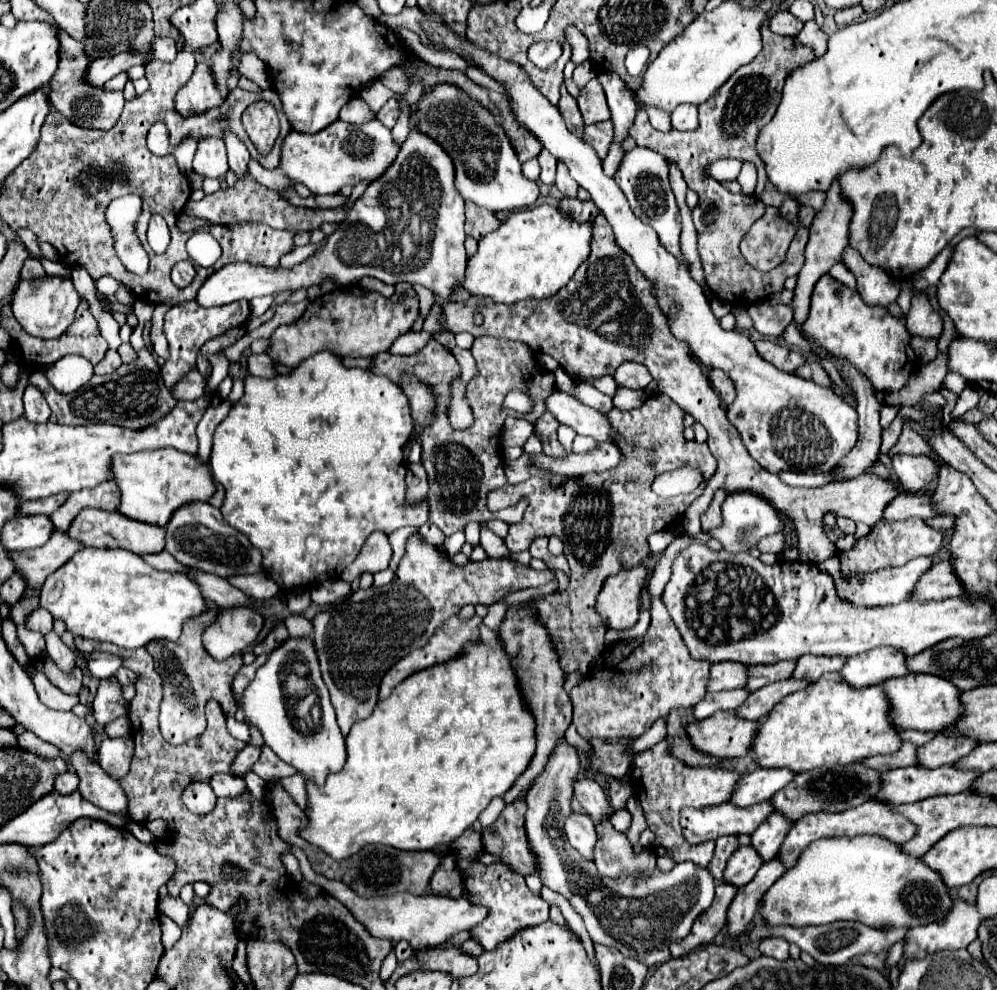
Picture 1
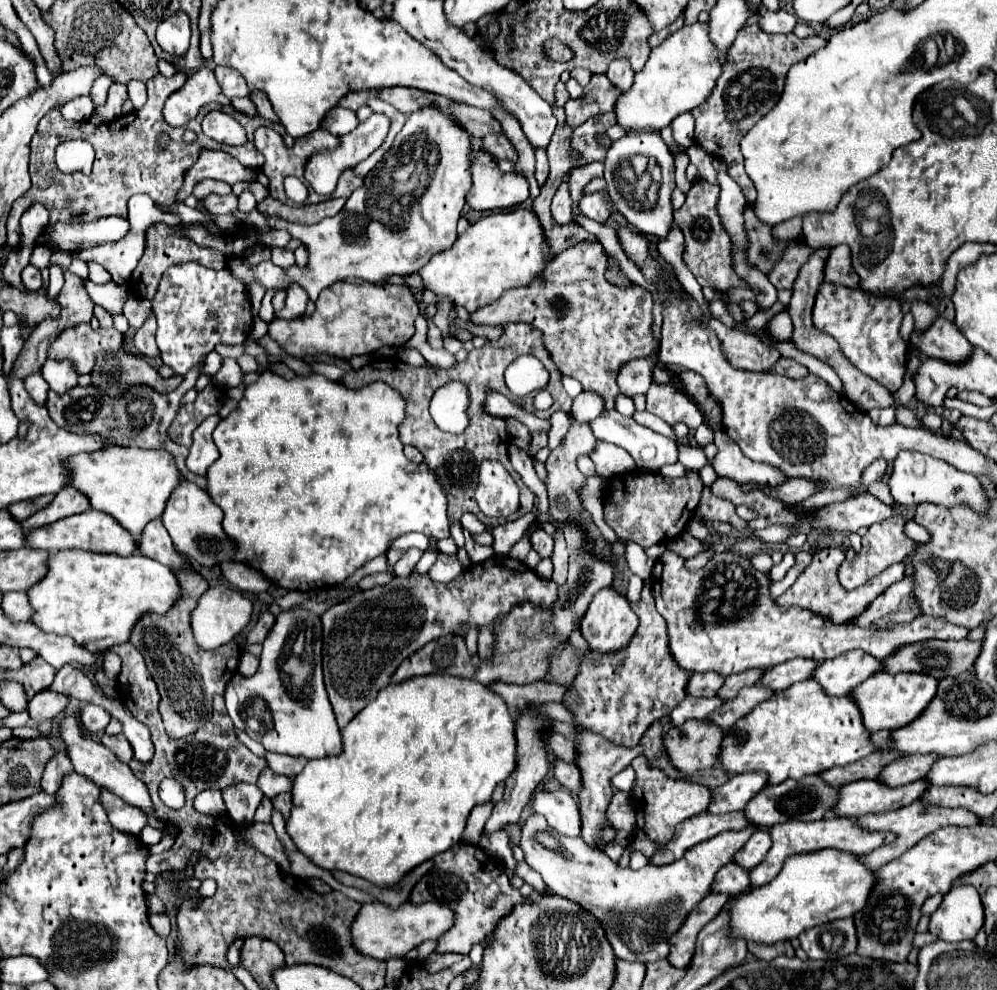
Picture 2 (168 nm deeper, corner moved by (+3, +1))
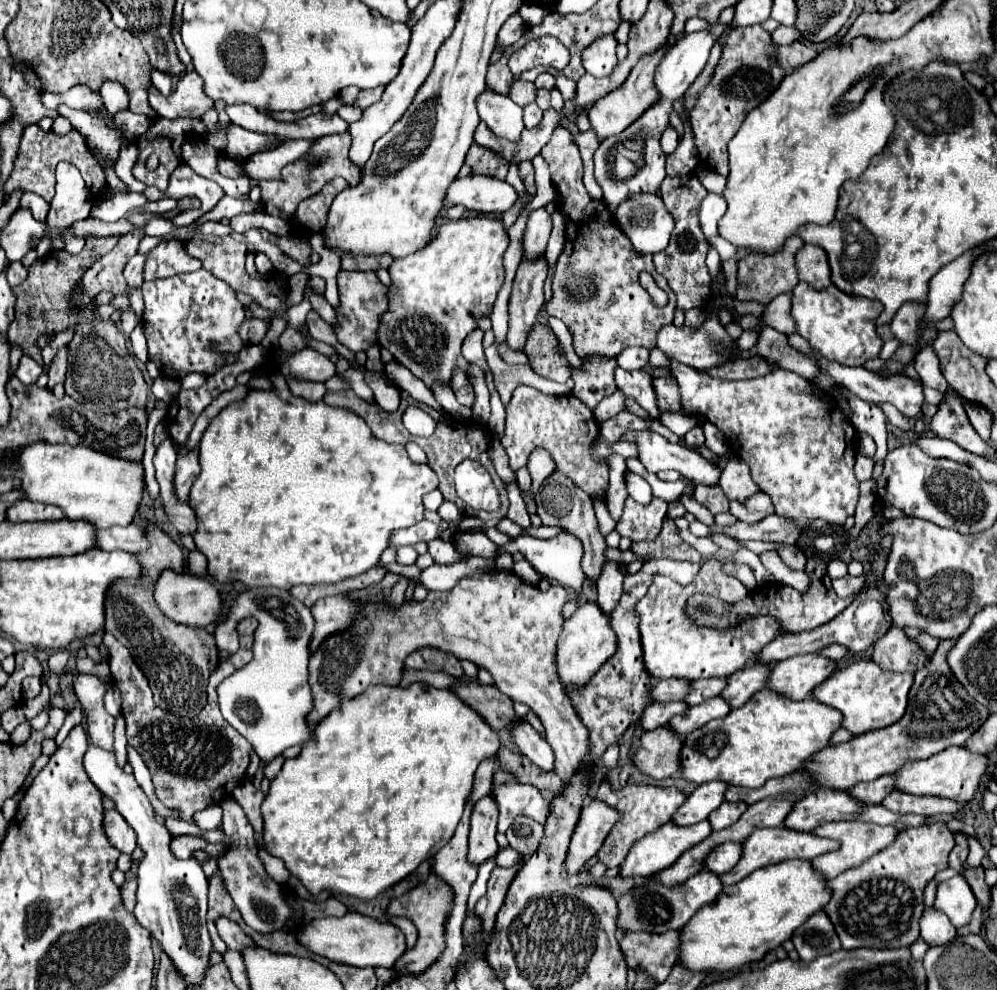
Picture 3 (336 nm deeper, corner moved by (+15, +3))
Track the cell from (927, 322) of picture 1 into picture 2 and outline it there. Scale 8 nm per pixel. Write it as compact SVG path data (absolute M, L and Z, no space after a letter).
M943 317L935 319L925 331L913 331L909 343L929 357L945 359L951 363L965 361L973 349L973 345L963 337L955 323Z

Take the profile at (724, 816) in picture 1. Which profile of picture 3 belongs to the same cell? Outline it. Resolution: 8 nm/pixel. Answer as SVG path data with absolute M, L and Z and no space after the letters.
M701 821L697 825L689 825L689 827L677 827L673 823L665 823L663 827L659 827L657 831L645 835L643 839L639 839L627 859L619 865L619 877L623 879L641 879L641 877L651 877L667 867L671 867L685 851L689 851L693 845L701 843L703 839L707 839L711 835L711 825L707 821Z

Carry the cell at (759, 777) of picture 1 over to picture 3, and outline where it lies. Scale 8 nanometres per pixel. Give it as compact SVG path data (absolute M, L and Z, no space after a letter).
M703 783L699 785L687 799L685 803L675 811L671 817L671 823L675 825L693 825L699 821L705 821L711 811L715 811L723 803L727 783Z

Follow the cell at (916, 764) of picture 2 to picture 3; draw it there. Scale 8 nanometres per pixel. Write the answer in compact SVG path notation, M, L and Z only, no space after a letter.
M883 775L881 779L869 783L857 783L849 789L849 795L853 795L853 799L861 799L861 803L865 805L879 805L885 799L885 795L893 791L893 783L895 775Z

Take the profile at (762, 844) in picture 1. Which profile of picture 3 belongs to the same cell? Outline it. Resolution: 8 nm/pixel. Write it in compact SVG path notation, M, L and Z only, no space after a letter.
M721 843L703 859L703 867L707 871L723 875L737 865L737 859L741 859L741 845L739 843Z

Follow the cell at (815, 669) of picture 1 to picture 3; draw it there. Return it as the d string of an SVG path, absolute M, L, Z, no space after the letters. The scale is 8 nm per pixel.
M761 663L745 665L741 671L735 671L727 677L727 687L721 691L721 699L729 703L729 707L737 709L741 707L753 693L761 691L765 687L769 675L769 667Z

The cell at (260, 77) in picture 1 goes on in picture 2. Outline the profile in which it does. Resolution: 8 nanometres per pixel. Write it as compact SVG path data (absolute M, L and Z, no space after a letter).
M215 67L215 77L223 89L223 93L233 99L233 97L241 97L241 95L249 95L249 85L243 79L243 75L233 69L233 67Z

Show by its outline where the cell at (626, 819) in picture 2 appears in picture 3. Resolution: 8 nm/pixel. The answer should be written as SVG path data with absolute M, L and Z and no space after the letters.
M593 799L587 807L583 807L581 819L571 837L567 859L563 863L569 875L575 875L585 865L585 861L589 861L601 849L605 835L609 835L617 821L619 813L607 807L603 801Z

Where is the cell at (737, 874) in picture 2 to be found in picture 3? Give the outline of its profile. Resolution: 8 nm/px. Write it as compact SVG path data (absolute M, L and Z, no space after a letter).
M705 869L699 871L697 875L693 875L691 879L687 879L683 885L673 887L673 891L667 889L665 885L661 885L659 881L647 879L647 883L645 883L645 879L639 879L637 885L633 887L633 891L629 891L617 899L617 903L619 903L617 929L623 933L633 933L633 931L665 933L671 929L677 931L697 913L697 909L713 903L717 899L717 895L721 893L721 889L723 889L723 885L721 885L719 877Z

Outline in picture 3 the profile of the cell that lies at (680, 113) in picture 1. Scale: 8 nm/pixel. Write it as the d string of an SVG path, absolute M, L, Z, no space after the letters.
M669 127L669 129L663 133L663 137L661 137L663 153L665 153L665 155L671 155L671 153L677 149L677 145L679 145L679 137L677 137L675 129L673 129L673 127Z

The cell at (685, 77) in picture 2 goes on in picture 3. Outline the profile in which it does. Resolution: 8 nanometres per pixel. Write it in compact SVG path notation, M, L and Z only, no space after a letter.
M661 49L661 51L653 53L653 55L641 57L641 61L633 67L629 79L619 89L615 89L613 93L609 93L609 95L605 95L605 97L601 97L601 99L597 99L593 103L593 107L589 109L587 117L589 117L591 129L595 131L595 135L597 135L599 141L603 141L607 137L613 137L613 135L619 135L635 119L639 119L653 103L657 103L659 93L657 93L657 89L653 85L653 73L655 73L655 67L659 65L659 61L661 61L663 55L665 55L665 49Z

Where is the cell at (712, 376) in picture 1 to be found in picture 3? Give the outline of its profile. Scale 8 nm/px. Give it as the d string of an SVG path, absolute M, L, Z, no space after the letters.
M653 377L653 387L657 391L657 407L661 407L661 411L683 411L679 405L679 385L673 377Z

